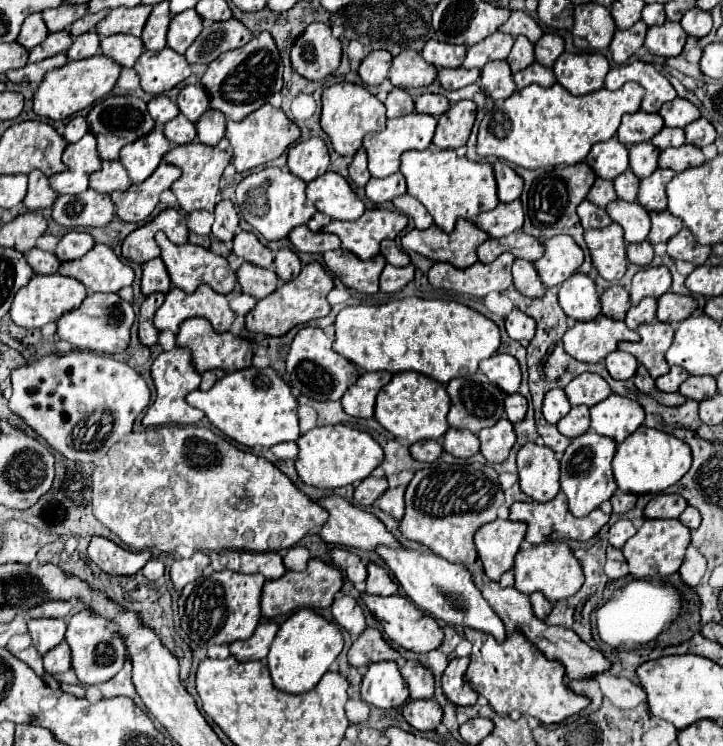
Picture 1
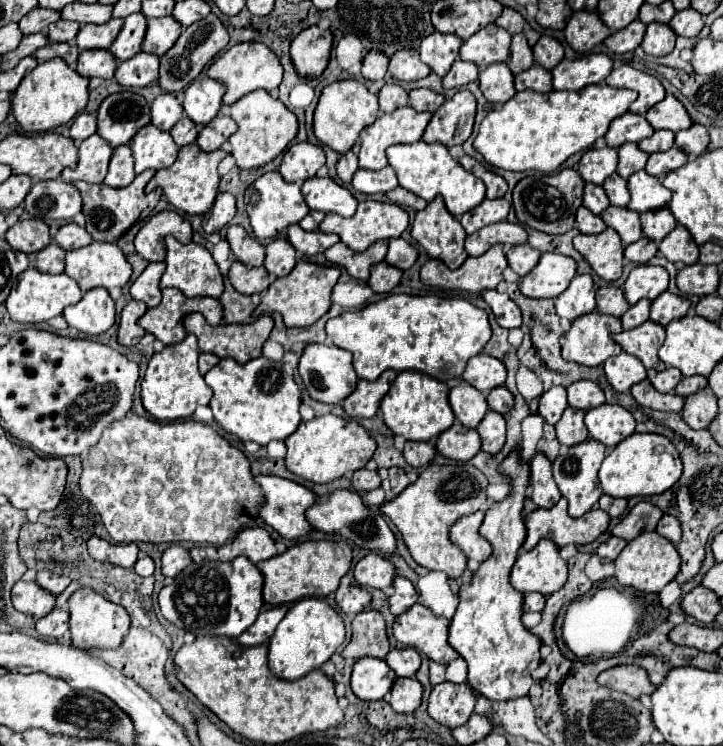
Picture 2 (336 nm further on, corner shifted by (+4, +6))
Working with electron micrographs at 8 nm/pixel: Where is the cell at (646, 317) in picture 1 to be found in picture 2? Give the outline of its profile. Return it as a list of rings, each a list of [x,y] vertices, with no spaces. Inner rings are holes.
[[[642,299],[636,305],[632,305],[622,317],[622,329],[634,329],[638,325],[642,325],[644,321],[648,321],[648,311],[650,311],[650,301]]]

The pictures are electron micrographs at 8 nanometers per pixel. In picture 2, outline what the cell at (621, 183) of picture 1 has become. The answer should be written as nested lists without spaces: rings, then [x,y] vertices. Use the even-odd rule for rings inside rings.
[[[618,173],[610,175],[606,181],[604,181],[604,191],[608,193],[608,199],[612,205],[618,205],[618,207],[626,207],[628,201],[630,201],[630,193],[628,193],[628,187],[626,187],[626,179],[618,177]]]

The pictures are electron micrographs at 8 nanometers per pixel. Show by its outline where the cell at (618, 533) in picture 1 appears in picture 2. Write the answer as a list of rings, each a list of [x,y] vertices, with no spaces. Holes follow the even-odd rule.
[[[610,535],[610,539],[608,539],[606,543],[602,543],[602,545],[596,549],[596,553],[598,553],[600,557],[608,559],[608,561],[614,561],[614,559],[622,553],[624,547],[626,547],[626,541],[622,541],[620,537]]]

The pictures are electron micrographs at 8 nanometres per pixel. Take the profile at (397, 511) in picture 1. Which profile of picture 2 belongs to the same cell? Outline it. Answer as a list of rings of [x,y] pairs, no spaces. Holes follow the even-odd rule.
[[[390,467],[388,473],[390,473],[388,479],[382,481],[382,489],[386,491],[386,499],[394,499],[410,485],[410,481],[400,467]]]

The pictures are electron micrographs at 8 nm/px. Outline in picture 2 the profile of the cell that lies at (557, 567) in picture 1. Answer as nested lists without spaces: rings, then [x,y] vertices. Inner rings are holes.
[[[542,539],[534,549],[518,555],[510,583],[520,593],[538,591],[548,597],[566,583],[566,577],[568,565],[560,557],[558,547],[552,541]]]

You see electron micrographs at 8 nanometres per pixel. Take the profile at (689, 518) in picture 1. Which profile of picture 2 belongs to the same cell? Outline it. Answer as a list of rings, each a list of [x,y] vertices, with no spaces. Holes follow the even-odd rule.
[[[664,515],[664,517],[658,521],[656,531],[658,531],[662,537],[666,537],[668,541],[672,541],[672,543],[678,543],[680,537],[682,537],[680,523],[678,523],[672,515]]]

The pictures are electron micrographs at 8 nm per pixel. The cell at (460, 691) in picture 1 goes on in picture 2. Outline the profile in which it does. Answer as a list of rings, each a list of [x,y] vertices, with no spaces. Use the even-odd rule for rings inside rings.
[[[444,681],[436,685],[428,699],[428,715],[450,729],[464,725],[476,705],[476,697],[468,685],[454,685]]]

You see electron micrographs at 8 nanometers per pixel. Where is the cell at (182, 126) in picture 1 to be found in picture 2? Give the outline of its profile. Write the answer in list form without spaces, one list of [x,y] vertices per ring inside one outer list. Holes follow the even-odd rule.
[[[182,117],[174,127],[172,127],[172,137],[174,137],[174,143],[178,147],[184,147],[184,145],[190,145],[196,141],[198,133],[200,133],[200,127],[196,123],[192,123],[188,117]]]

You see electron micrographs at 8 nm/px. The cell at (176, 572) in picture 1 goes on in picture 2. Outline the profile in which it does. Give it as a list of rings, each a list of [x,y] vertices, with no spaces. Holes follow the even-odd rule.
[[[172,545],[162,553],[162,573],[164,577],[176,577],[188,563],[190,563],[190,553],[180,547],[180,545]]]

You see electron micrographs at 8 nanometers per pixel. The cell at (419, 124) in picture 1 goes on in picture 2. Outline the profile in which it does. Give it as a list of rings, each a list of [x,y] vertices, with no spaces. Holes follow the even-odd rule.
[[[410,105],[398,107],[392,113],[382,113],[370,127],[360,133],[360,167],[372,171],[386,167],[386,147],[420,141],[430,117],[432,115],[428,111],[420,113]]]

